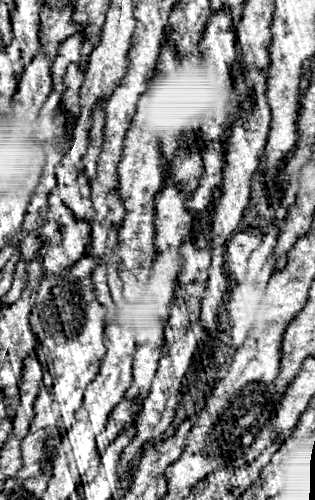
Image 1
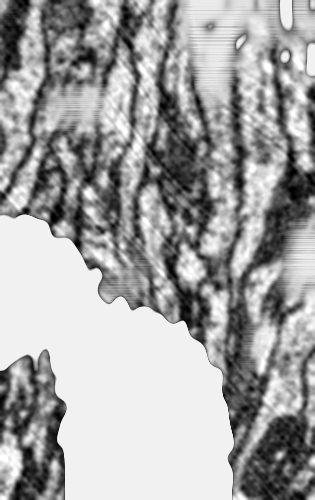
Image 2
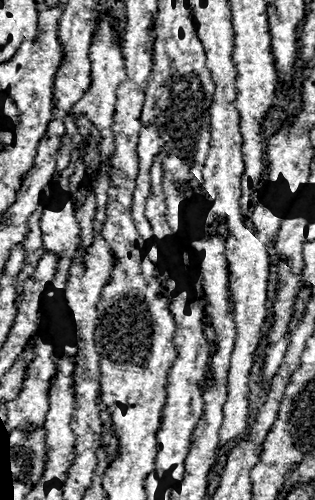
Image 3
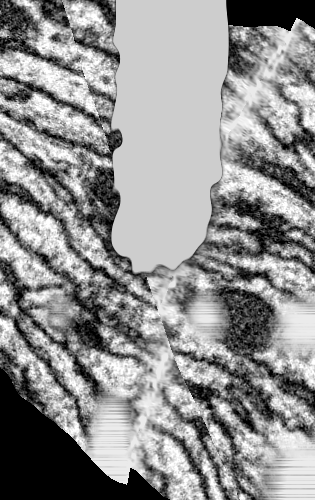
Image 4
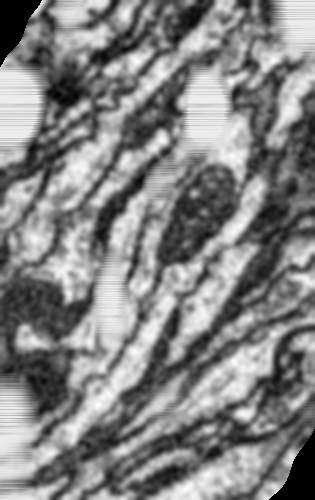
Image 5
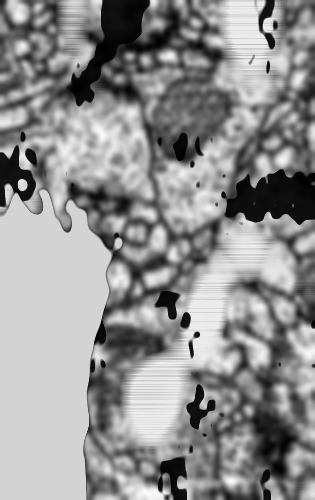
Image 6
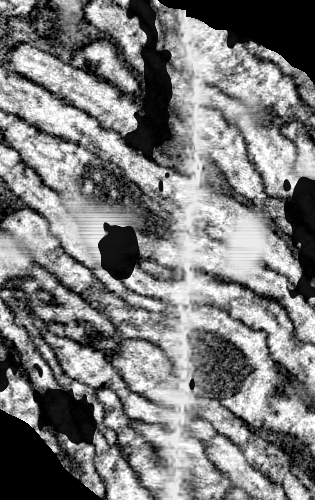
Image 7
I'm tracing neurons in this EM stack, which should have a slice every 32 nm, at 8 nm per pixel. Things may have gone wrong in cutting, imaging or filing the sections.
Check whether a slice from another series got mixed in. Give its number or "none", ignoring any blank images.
6

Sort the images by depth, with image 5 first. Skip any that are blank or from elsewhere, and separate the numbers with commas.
5, 7, 3, 4, 2, 1

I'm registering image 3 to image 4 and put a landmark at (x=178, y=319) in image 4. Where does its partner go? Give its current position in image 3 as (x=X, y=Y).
(x=94, y=284)

